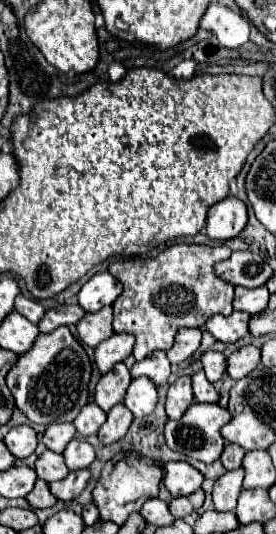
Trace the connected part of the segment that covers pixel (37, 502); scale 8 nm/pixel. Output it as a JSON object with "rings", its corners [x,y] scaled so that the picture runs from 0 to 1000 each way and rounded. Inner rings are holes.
{"rings":[[[134,897],[134,908],[127,908],[120,923],[105,923],[98,938],[127,953],[163,953],[163,949],[192,949],[207,942],[207,931],[192,931],[192,923],[178,919],[178,904]]]}

